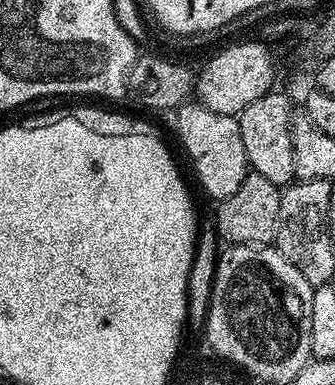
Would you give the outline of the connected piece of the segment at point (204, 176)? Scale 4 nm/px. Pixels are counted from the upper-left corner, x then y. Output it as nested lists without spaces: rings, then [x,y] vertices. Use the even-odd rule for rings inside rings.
[[[183,104],[177,107],[178,138],[194,165],[198,182],[214,197],[221,200],[232,196],[240,184],[244,184],[248,173],[248,163],[244,152],[244,140],[240,140],[240,124],[232,114],[212,112],[201,104]]]

